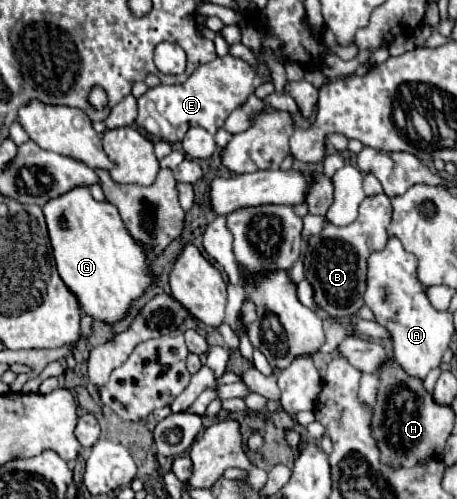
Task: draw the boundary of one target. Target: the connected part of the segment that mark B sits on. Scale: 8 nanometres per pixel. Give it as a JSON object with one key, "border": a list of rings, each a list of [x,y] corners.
{"border":[[[378,194],[366,198],[358,208],[358,218],[348,226],[324,224],[322,232],[310,236],[304,244],[304,272],[306,280],[312,284],[316,306],[330,316],[332,320],[350,320],[358,316],[364,306],[364,288],[366,288],[366,266],[368,256],[388,242],[388,224],[392,218],[390,198]]]}

